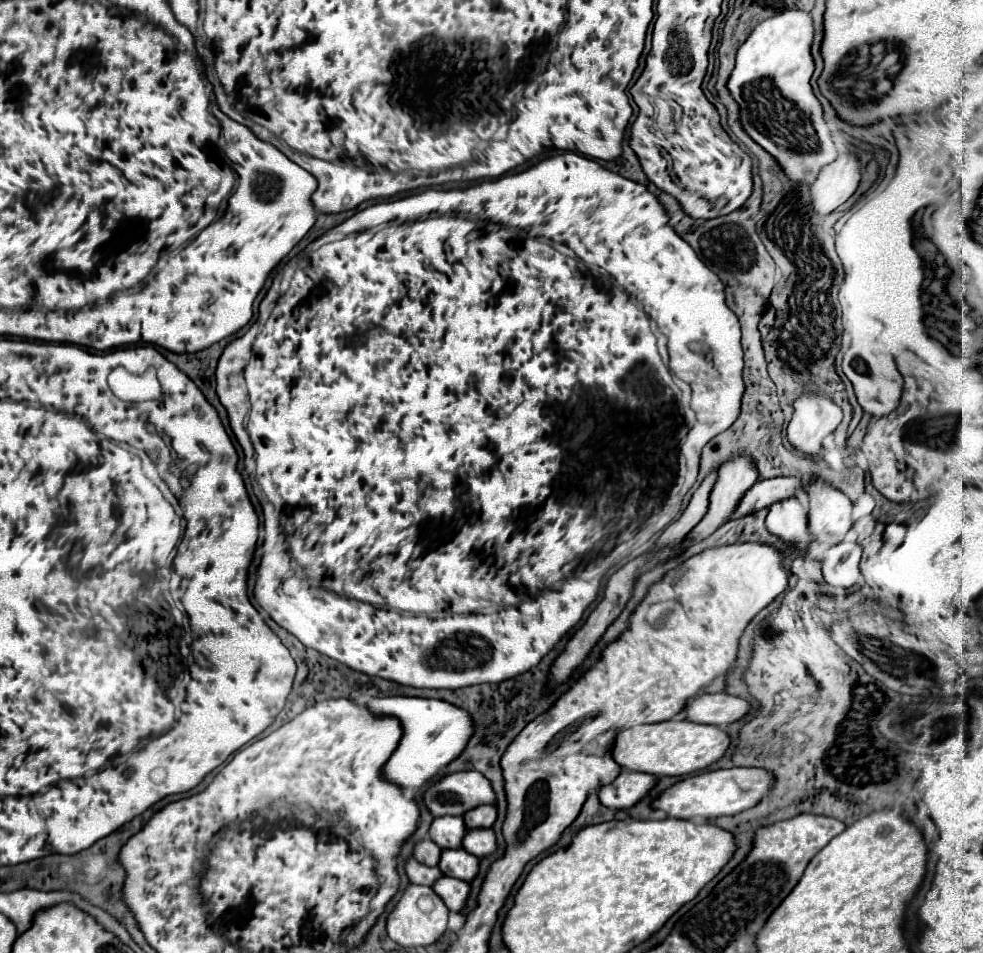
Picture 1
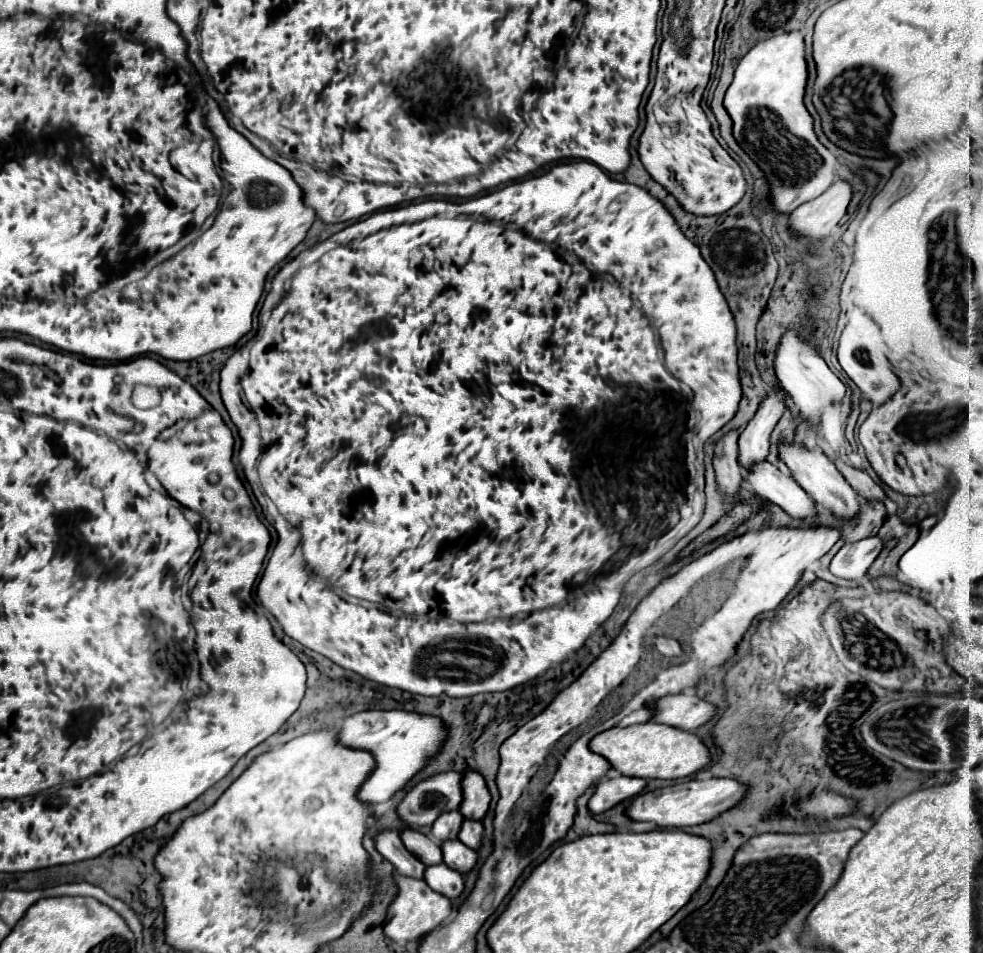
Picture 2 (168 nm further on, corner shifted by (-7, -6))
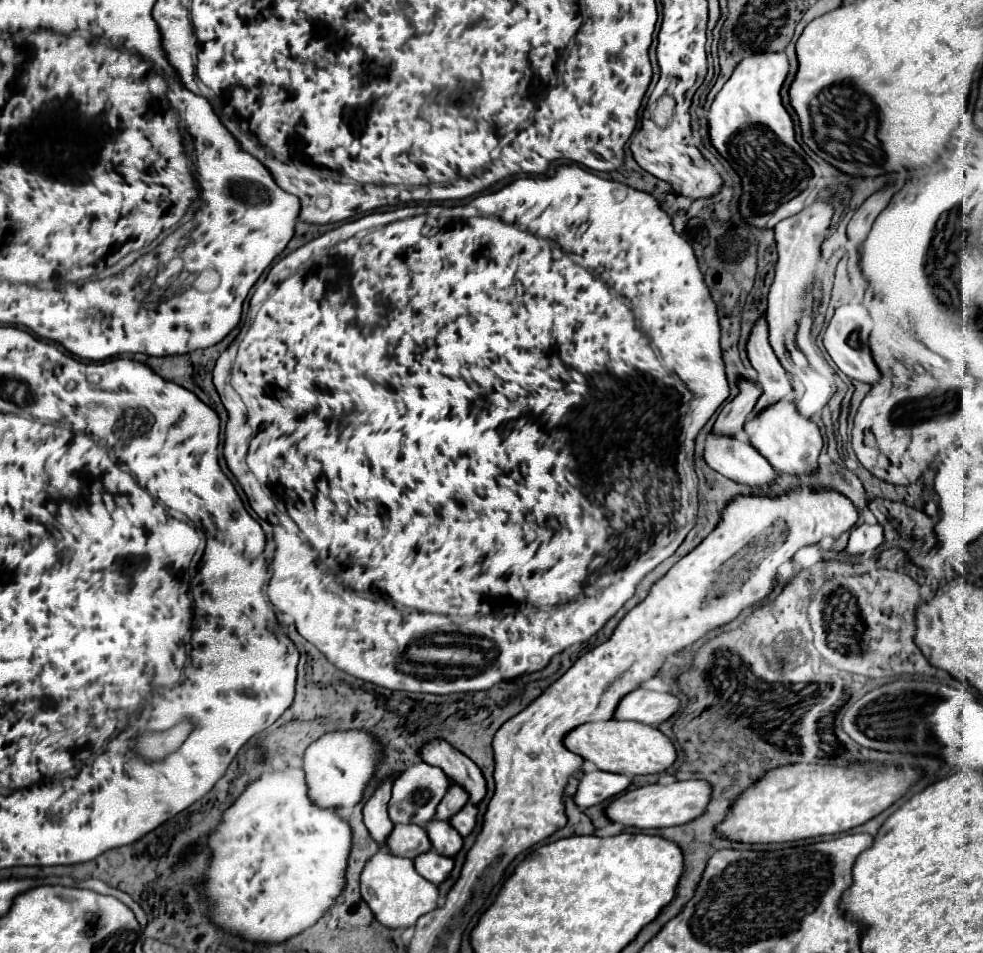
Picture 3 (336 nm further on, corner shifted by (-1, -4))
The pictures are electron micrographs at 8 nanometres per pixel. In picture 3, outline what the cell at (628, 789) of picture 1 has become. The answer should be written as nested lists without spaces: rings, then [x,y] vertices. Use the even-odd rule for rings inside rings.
[[[592,771],[584,773],[578,783],[576,803],[578,807],[590,807],[614,795],[620,795],[630,785],[630,777],[606,773],[606,771]]]

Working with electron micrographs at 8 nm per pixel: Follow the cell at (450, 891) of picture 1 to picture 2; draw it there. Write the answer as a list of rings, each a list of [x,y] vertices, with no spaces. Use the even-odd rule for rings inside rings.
[[[444,863],[432,865],[424,873],[424,881],[440,895],[448,899],[456,899],[464,891],[464,877],[458,871],[452,871]]]

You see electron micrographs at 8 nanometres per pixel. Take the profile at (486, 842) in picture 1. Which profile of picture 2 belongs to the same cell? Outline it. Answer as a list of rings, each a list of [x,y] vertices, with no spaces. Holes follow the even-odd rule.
[[[464,821],[458,839],[466,847],[472,847],[474,851],[478,851],[480,845],[482,845],[482,837],[484,837],[484,827],[482,827],[480,821]]]

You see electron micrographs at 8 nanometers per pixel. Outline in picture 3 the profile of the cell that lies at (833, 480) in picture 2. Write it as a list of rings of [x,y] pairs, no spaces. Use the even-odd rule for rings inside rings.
[[[784,399],[776,401],[774,405],[762,409],[760,413],[754,413],[746,419],[744,431],[750,439],[750,443],[770,461],[770,465],[782,473],[812,473],[818,467],[818,455],[822,451],[822,435],[814,421],[800,415],[796,411],[794,401]]]

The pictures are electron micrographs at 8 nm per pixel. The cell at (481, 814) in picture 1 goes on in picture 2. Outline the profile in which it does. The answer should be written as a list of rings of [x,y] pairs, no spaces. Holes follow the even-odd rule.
[[[476,771],[464,773],[464,801],[460,805],[460,813],[464,819],[478,819],[482,821],[490,807],[490,793],[488,787]]]

